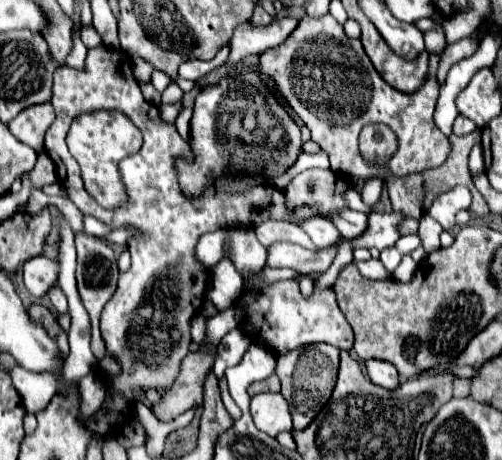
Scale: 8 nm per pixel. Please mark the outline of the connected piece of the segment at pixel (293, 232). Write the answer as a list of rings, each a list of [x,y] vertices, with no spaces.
[[[267,219],[255,227],[255,235],[257,235],[259,243],[265,247],[269,247],[275,241],[289,241],[289,243],[299,243],[303,247],[313,249],[313,243],[305,235],[305,231],[293,223],[281,223],[275,219]]]

